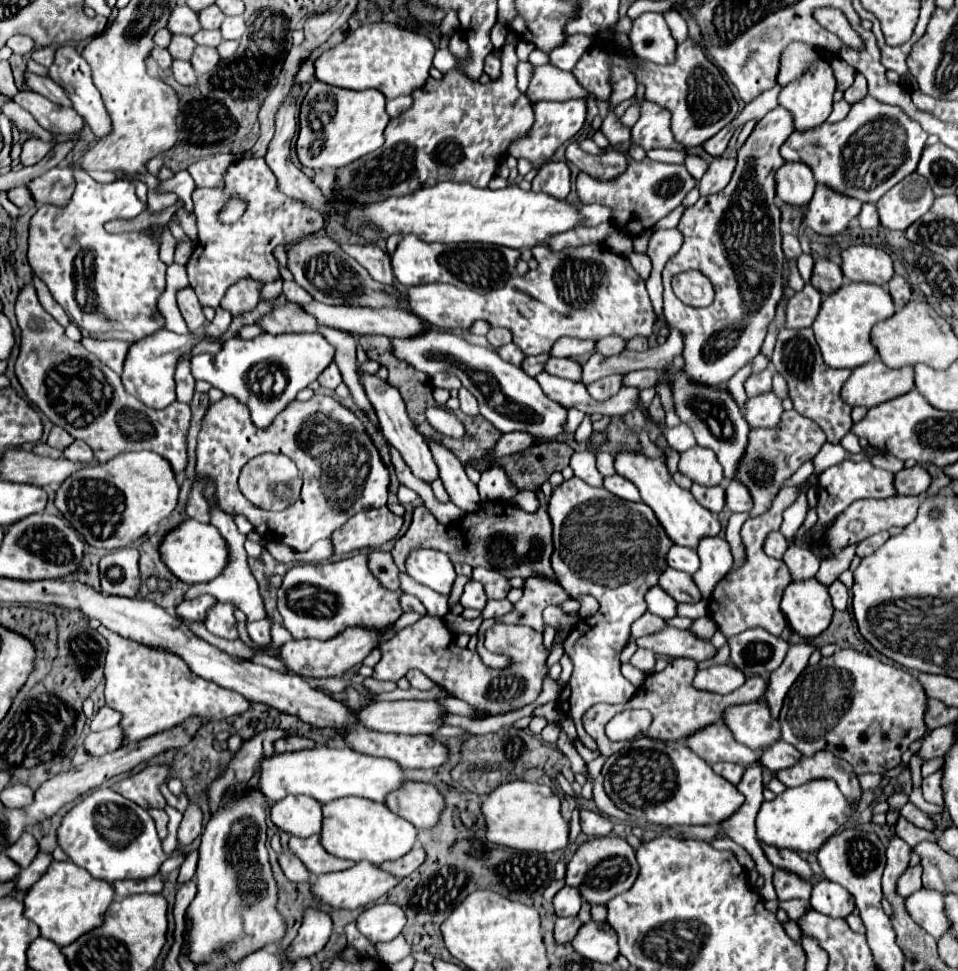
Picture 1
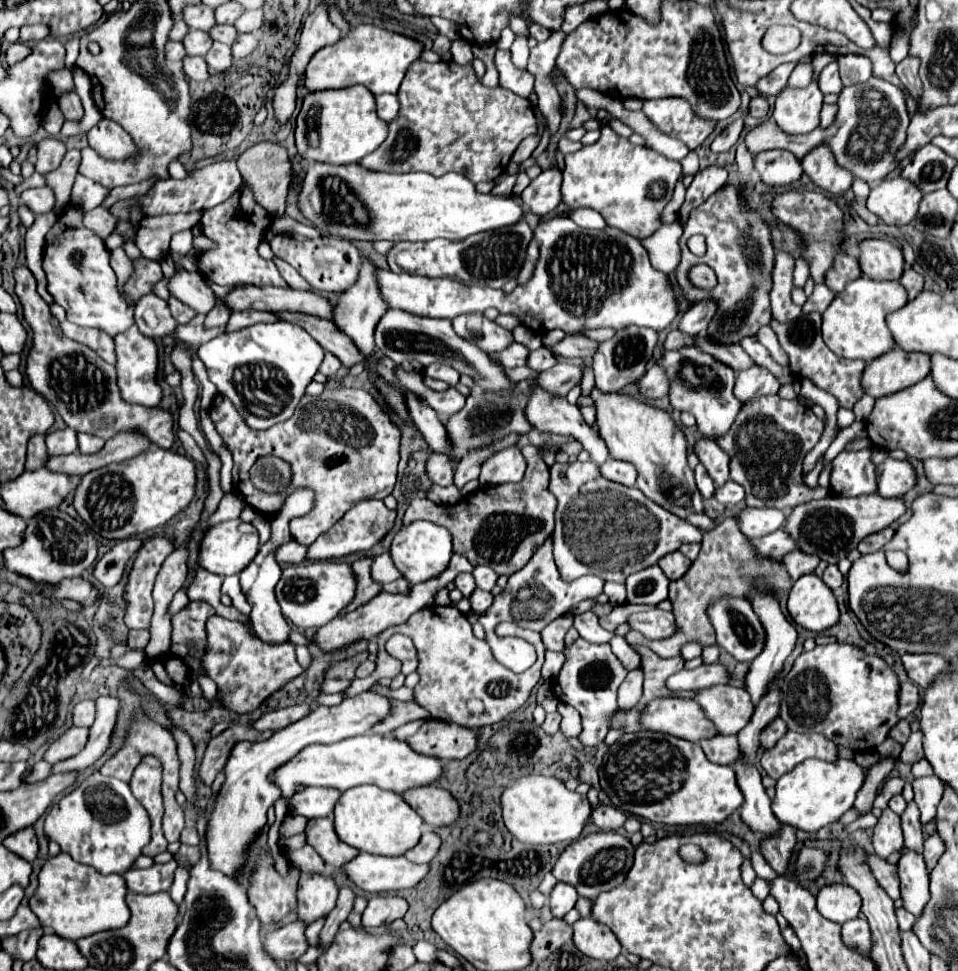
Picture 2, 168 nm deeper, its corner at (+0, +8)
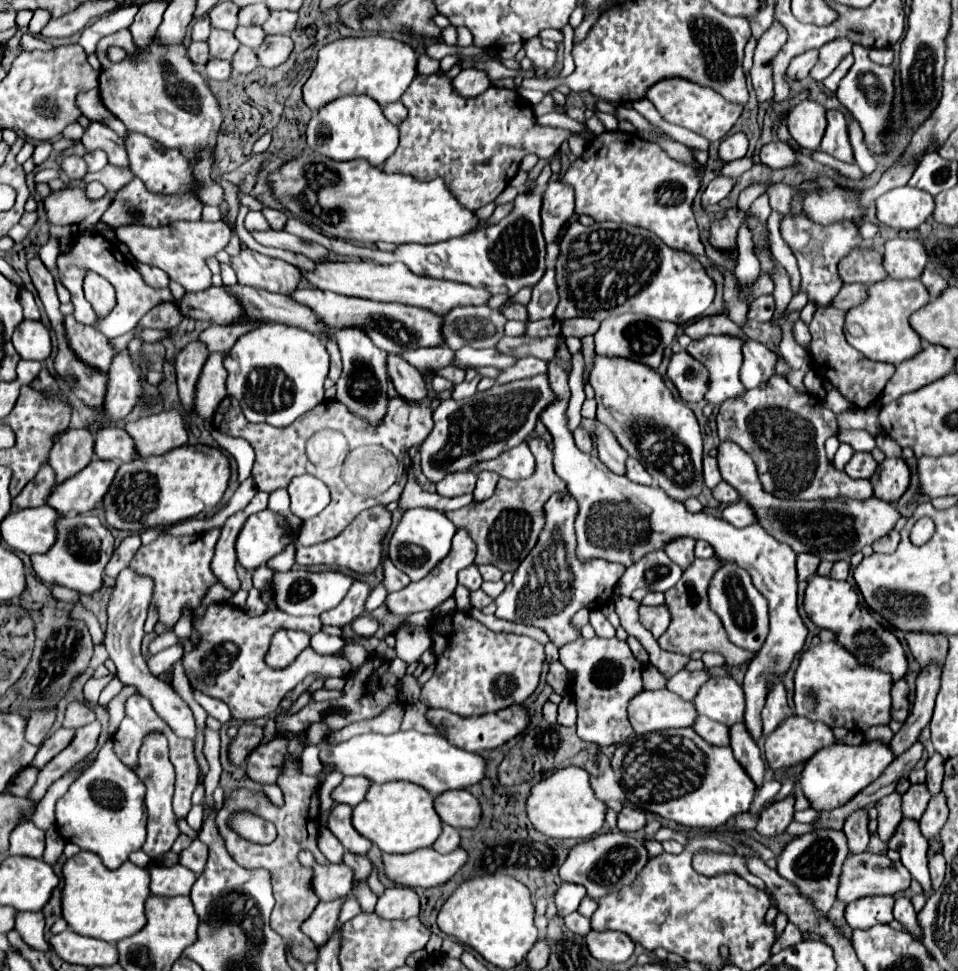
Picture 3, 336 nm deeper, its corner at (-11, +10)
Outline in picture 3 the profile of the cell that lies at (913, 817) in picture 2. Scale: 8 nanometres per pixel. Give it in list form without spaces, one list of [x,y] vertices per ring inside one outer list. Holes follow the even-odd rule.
[[[910,784],[910,788],[902,794],[904,816],[912,816],[914,820],[920,820],[920,816],[924,814],[930,798],[932,796],[930,796],[926,784]]]

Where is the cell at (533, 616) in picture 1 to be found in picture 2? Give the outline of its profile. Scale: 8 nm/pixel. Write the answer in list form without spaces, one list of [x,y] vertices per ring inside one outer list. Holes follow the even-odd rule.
[[[549,538],[549,542],[545,542],[545,546],[541,546],[541,550],[537,550],[537,554],[533,554],[533,558],[521,570],[517,570],[517,574],[509,576],[505,590],[499,596],[495,596],[495,602],[491,604],[491,608],[479,616],[479,622],[485,628],[485,640],[489,634],[493,634],[493,628],[503,620],[515,620],[517,624],[527,626],[531,630],[543,630],[555,618],[567,614],[573,604],[599,596],[603,590],[603,584],[605,582],[593,574],[587,574],[579,578],[577,582],[561,580],[557,566],[553,562],[551,538]],[[511,608],[513,608],[513,614],[511,614]]]

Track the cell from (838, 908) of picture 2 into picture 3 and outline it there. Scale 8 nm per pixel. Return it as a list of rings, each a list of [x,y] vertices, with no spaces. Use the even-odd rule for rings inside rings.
[[[866,896],[864,900],[856,900],[846,908],[846,922],[852,928],[868,930],[876,924],[892,922],[892,896]]]

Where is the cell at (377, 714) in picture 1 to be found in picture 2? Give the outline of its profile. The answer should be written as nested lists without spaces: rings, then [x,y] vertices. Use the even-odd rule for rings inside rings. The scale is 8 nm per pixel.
[[[363,692],[343,700],[343,704],[333,708],[317,706],[305,718],[301,718],[293,726],[287,726],[285,730],[277,730],[265,742],[237,742],[225,764],[227,780],[223,782],[215,798],[213,810],[207,816],[205,844],[211,870],[219,870],[229,878],[239,878],[239,874],[243,872],[249,848],[259,838],[261,830],[267,824],[267,810],[281,796],[281,790],[277,790],[277,786],[269,782],[269,774],[277,766],[281,766],[281,762],[287,762],[309,744],[331,744],[351,736],[367,734],[375,724],[385,720],[389,714],[391,714],[389,698],[373,692]]]

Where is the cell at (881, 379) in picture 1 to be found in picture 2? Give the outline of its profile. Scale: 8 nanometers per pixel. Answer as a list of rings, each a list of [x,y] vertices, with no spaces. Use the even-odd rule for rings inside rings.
[[[891,348],[889,352],[881,354],[881,358],[875,358],[865,366],[861,386],[865,394],[873,398],[883,398],[887,394],[917,384],[927,374],[929,374],[929,354]]]

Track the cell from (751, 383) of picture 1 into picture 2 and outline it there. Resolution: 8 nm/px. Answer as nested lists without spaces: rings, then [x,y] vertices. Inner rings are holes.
[[[699,336],[699,346],[735,372],[755,366],[755,362],[743,352],[741,346],[713,346],[713,342],[705,342],[705,336]]]

